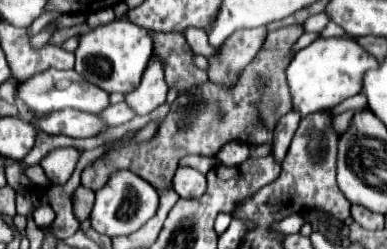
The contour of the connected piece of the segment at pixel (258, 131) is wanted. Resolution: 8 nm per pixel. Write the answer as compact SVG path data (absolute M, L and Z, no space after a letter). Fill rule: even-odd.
M287 26L267 34L267 40L261 52L255 56L255 62L247 66L247 70L239 76L239 82L231 90L219 90L213 82L201 86L199 90L189 90L187 94L179 94L173 102L169 114L161 122L159 130L151 138L151 142L141 142L139 146L125 146L123 150L115 150L101 158L99 162L87 166L81 174L81 184L91 190L99 190L107 184L107 180L119 170L131 170L147 180L153 188L165 188L171 184L173 174L177 170L177 162L187 154L199 156L215 156L225 142L243 140L245 144L263 144L273 140L273 128L277 120L291 110L291 96L285 82L285 68L289 64L291 46L303 34L303 26ZM261 76L267 82L265 92L255 86L255 78ZM217 110L225 112L223 122L217 120Z

